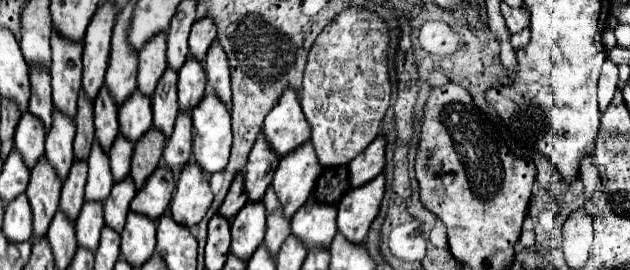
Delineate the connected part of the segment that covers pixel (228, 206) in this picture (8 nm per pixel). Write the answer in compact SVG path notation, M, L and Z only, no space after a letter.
M239 172L235 178L233 178L233 184L225 196L225 202L223 206L219 208L219 214L225 216L225 218L233 218L245 204L247 204L247 196L245 196L245 182L243 182L243 174Z

